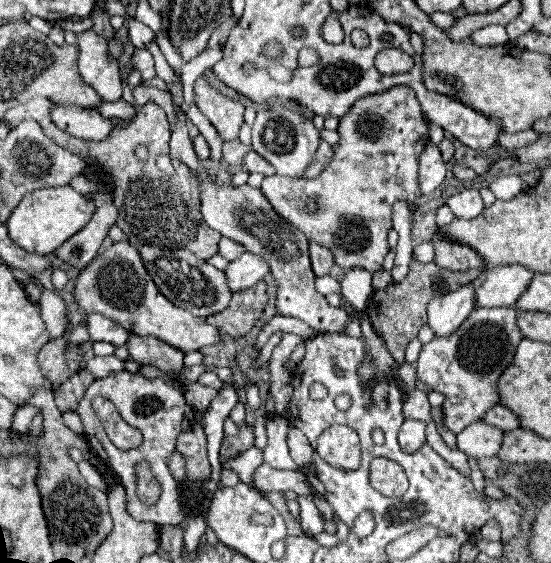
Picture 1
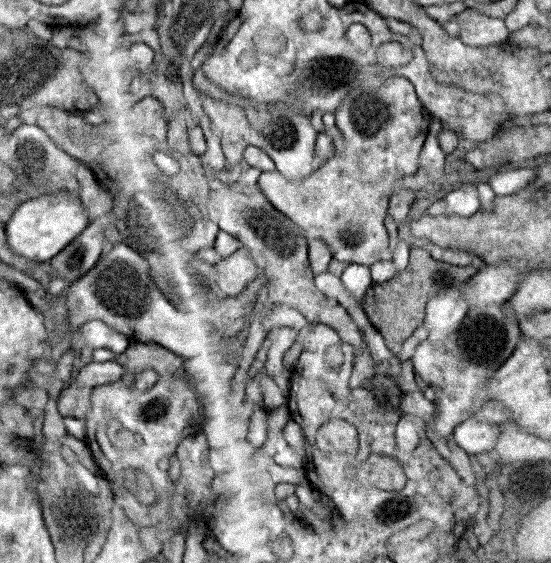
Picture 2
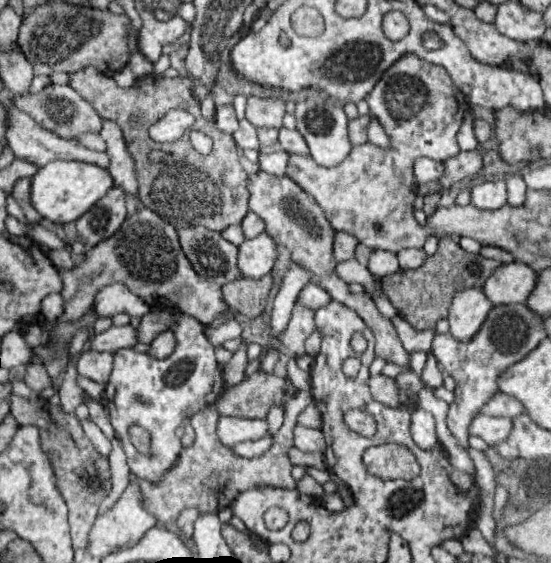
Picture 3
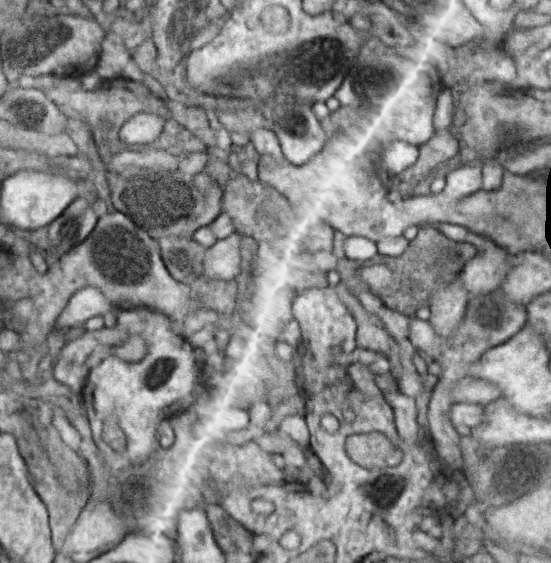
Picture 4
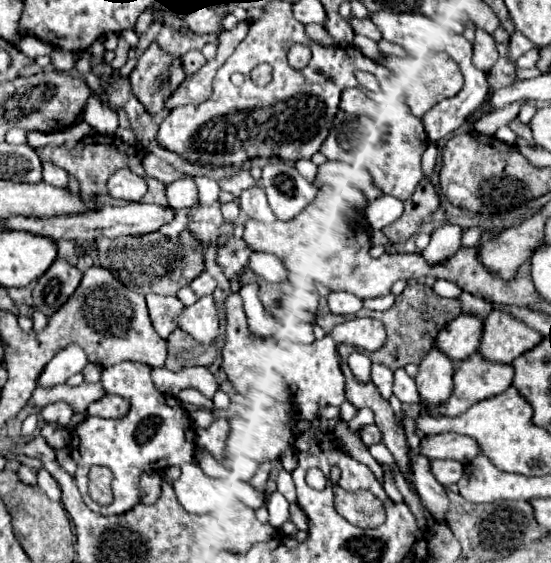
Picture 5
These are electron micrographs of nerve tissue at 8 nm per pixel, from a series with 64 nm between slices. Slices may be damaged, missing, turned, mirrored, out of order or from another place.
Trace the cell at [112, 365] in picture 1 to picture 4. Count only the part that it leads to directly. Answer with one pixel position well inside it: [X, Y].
[77, 351]

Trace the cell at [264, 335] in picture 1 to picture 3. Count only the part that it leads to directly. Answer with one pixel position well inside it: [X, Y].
[313, 294]

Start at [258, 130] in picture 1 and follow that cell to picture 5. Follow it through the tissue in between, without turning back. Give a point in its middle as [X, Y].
[289, 192]

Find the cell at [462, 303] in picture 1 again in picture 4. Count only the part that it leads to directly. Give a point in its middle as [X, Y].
[448, 308]

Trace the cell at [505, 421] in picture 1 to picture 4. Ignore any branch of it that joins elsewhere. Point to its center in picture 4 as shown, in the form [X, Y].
[473, 391]

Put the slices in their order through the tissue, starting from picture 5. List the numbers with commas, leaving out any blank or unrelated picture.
5, 4, 3, 2, 1

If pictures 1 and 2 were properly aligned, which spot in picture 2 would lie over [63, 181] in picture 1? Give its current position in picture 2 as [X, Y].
[64, 187]

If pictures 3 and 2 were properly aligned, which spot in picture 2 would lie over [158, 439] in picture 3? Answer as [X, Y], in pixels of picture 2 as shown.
[142, 475]

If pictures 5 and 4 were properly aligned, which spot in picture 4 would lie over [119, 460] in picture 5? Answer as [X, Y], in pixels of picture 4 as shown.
[133, 404]

